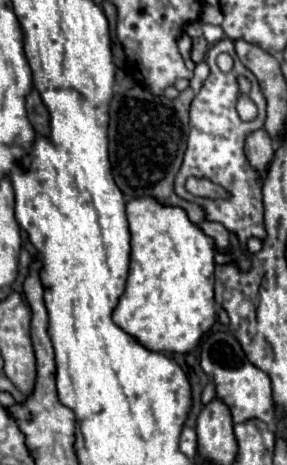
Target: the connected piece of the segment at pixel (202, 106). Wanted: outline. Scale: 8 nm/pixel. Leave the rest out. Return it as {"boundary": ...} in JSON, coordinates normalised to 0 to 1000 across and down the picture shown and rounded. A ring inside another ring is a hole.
{"boundary":[[[780,82],[760,95],[746,95],[725,116],[718,116],[718,133],[732,142],[732,163],[711,176],[704,194],[676,206],[669,228],[662,228],[662,288],[655,288],[655,318],[641,331],[641,353],[613,378],[613,417],[627,426],[669,430],[683,439],[697,439],[718,460],[725,473],[767,477],[780,482],[801,499],[815,499],[843,525],[843,533],[857,533],[857,516],[864,512],[899,512],[920,516],[927,512],[927,486],[920,486],[920,439],[913,439],[913,400],[920,400],[920,378],[934,374],[927,366],[892,366],[871,357],[857,331],[850,331],[850,301],[871,284],[899,280],[920,271],[920,254],[927,254],[927,215],[906,198],[899,172],[878,163],[878,155],[829,129],[822,108],[815,108],[815,90]],[[767,112],[794,112],[815,125],[815,146],[808,155],[780,159],[767,155],[767,146],[753,142],[753,120]],[[829,163],[857,163],[878,181],[871,189],[871,215],[899,228],[899,254],[878,262],[843,262],[829,241],[822,241],[822,219],[836,211],[836,189],[829,189]],[[655,378],[697,378],[697,383],[725,383],[753,396],[767,396],[774,404],[794,409],[794,426],[683,426],[662,413],[648,413],[641,391]]]}

